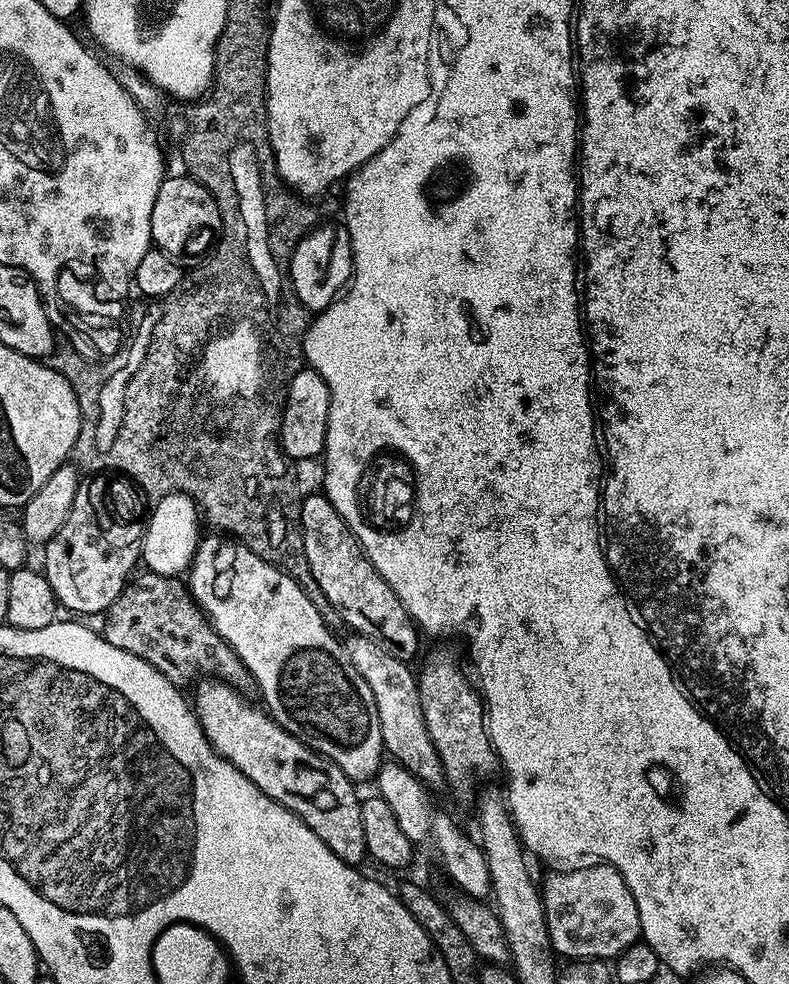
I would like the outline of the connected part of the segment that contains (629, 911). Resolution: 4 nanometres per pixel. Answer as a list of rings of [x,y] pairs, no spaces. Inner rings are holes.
[[[608,862],[589,864],[589,868],[576,868],[573,872],[549,871],[552,873],[542,883],[548,943],[557,957],[608,962],[641,939],[641,917],[622,874]]]

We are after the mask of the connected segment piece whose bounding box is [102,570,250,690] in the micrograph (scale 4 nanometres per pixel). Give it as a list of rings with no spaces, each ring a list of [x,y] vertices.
[[[147,570],[141,571],[141,573],[137,580],[135,577],[125,587],[124,591],[120,593],[120,597],[108,607],[107,613],[103,617],[105,620],[102,635],[105,640],[110,642],[110,646],[114,646],[118,650],[126,650],[126,654],[134,654],[138,658],[150,662],[150,666],[154,666],[154,670],[161,672],[171,684],[177,686],[185,686],[184,684],[188,683],[191,685],[197,677],[203,674],[205,677],[231,684],[233,688],[247,689],[250,677],[246,666],[238,658],[238,654],[234,654],[232,647],[212,629],[212,624],[208,621],[207,616],[193,600],[191,591],[177,577],[154,574]]]

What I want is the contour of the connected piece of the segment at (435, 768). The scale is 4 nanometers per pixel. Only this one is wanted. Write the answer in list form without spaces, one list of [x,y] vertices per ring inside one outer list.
[[[349,635],[349,640],[343,641],[350,662],[358,674],[370,686],[370,694],[374,694],[374,702],[378,706],[378,726],[382,730],[384,751],[395,763],[419,780],[425,788],[445,787],[444,767],[442,758],[438,758],[438,750],[434,750],[434,742],[430,738],[430,730],[426,730],[426,718],[422,714],[422,698],[420,686],[415,671],[408,669],[405,661],[394,658],[378,646],[378,642],[370,642],[370,638]]]

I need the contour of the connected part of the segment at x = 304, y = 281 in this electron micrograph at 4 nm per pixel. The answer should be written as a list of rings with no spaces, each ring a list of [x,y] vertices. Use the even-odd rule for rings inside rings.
[[[339,223],[322,224],[305,232],[303,238],[296,243],[288,267],[294,294],[313,313],[329,308],[333,300],[345,291],[352,278],[352,243],[347,228]]]

